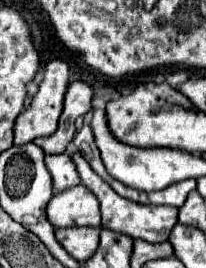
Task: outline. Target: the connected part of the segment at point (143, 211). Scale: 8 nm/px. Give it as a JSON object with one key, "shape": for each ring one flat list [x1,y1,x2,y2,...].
{"shape":[[73,154,73,162,77,166,77,172,81,176,81,182,97,196,101,210,103,210,103,220,101,220,101,228,109,228,113,232,121,232,127,234,133,240,145,240,145,242,165,242,169,238,171,228,177,224,177,208,169,208,169,206,151,206,151,204,137,204,131,202,123,196,119,196,103,178,99,178,93,168,85,162,85,158,81,154]]}

